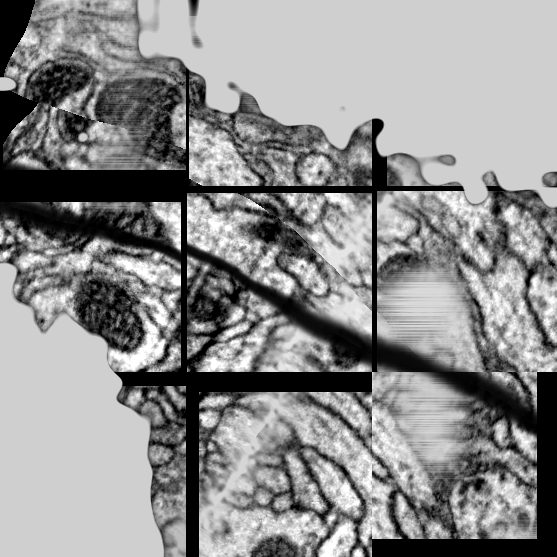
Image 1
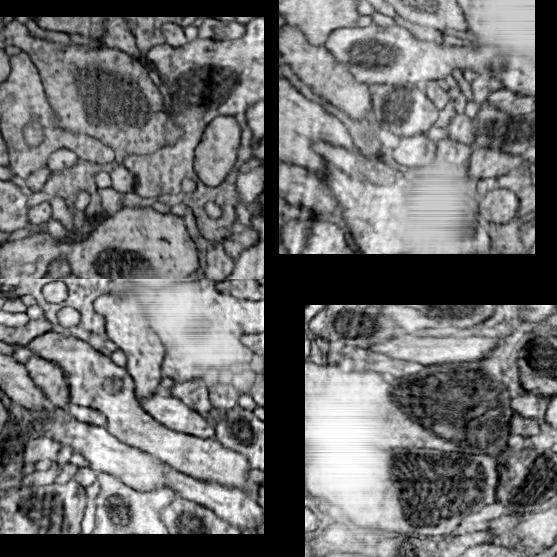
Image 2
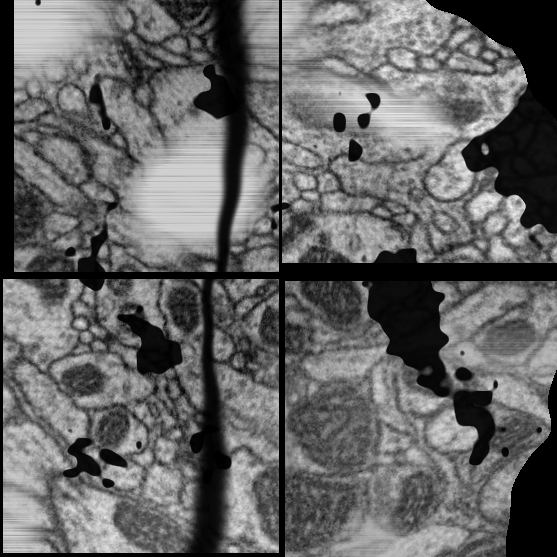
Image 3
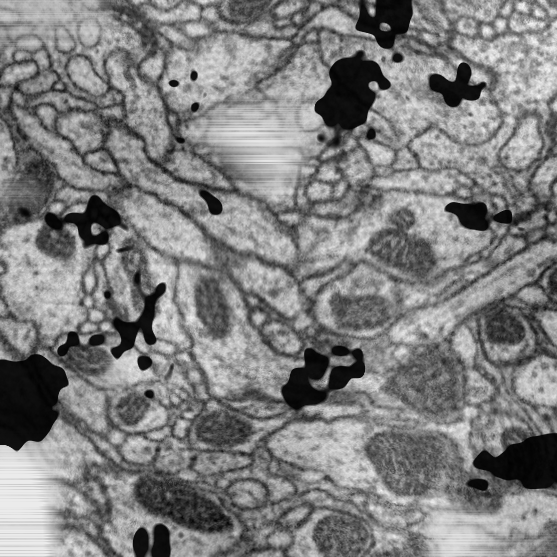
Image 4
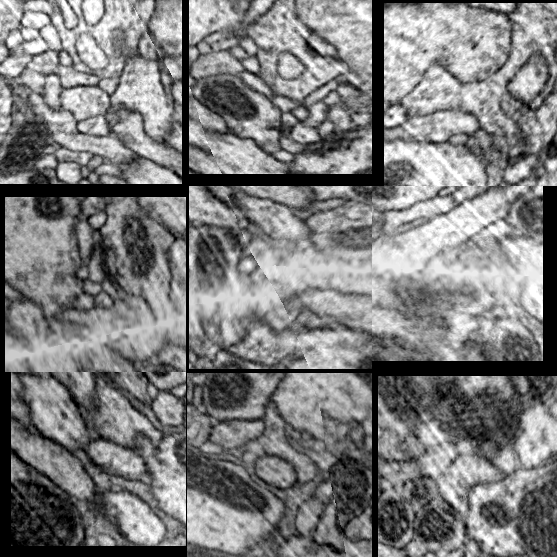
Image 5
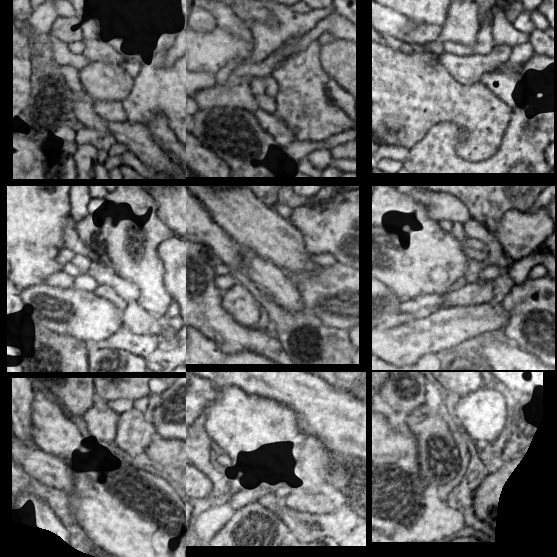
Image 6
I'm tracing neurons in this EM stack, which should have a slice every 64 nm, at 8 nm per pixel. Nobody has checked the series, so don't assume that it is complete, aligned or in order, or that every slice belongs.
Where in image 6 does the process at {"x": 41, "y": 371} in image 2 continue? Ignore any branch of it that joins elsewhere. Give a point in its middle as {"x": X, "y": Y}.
{"x": 104, "y": 81}

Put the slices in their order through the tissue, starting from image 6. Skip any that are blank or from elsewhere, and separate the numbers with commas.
6, 5, 4, 3, 2, 1

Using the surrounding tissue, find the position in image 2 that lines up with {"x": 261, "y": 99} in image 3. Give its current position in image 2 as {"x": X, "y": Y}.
{"x": 53, "y": 68}

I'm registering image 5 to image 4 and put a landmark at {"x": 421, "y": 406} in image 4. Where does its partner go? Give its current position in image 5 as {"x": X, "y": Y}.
{"x": 411, "y": 311}

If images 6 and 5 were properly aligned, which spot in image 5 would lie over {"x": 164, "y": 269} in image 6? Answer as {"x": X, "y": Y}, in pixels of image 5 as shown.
{"x": 167, "y": 276}

